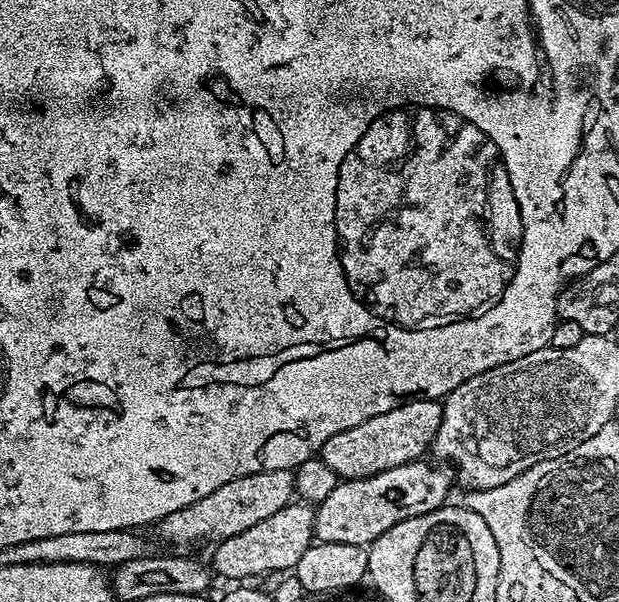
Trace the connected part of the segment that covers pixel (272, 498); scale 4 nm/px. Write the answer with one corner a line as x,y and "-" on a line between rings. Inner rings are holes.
292,470
261,471
233,479
225,483
225,487
217,487
217,491
205,495
205,499
197,499
197,503
189,503
189,507
165,515
157,522
157,530
167,545
191,545
194,541
218,543
225,537
242,537
249,527
257,527
257,523
265,523
270,517
279,517
295,496

